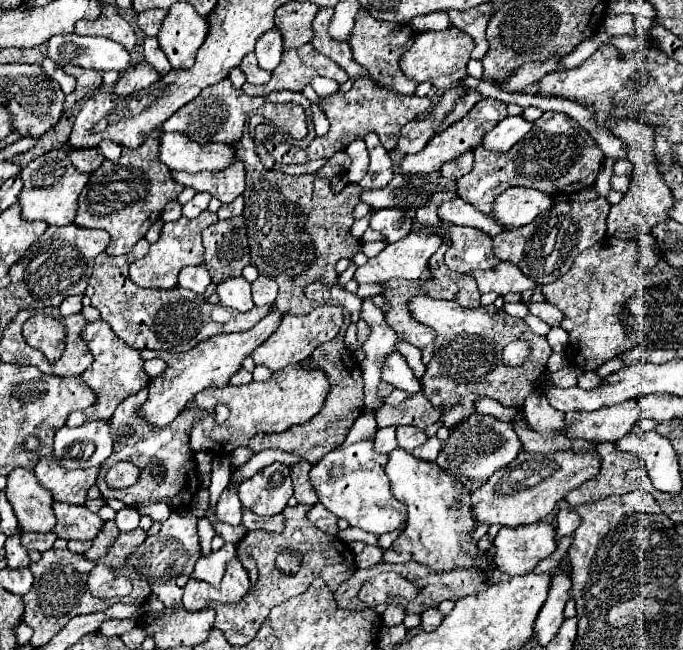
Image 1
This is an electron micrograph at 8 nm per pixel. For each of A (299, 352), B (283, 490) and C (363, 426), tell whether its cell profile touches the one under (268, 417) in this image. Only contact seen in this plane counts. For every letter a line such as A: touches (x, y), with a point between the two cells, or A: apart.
A: touches (286, 366)
B: apart
C: apart

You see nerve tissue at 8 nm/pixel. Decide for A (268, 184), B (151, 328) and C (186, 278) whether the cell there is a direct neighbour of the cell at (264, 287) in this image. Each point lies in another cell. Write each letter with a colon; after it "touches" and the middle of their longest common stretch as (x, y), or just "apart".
A: touches (275, 282)
B: touches (262, 306)
C: apart

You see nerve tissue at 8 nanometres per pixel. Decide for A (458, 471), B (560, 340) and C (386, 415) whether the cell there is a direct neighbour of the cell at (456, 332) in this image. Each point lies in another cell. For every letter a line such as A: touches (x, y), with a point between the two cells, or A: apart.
A: touches (463, 421)
B: touches (548, 342)
C: touches (433, 404)

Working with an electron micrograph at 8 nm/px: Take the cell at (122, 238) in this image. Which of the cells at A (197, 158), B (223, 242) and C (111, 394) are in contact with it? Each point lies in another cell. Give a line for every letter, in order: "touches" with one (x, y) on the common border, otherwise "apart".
A: touches (159, 153)
B: apart
C: apart

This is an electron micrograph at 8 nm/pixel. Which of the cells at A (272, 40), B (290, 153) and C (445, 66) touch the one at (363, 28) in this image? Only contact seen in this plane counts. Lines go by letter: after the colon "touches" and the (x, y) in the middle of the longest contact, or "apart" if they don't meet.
A: apart
B: touches (390, 88)
C: touches (400, 60)

